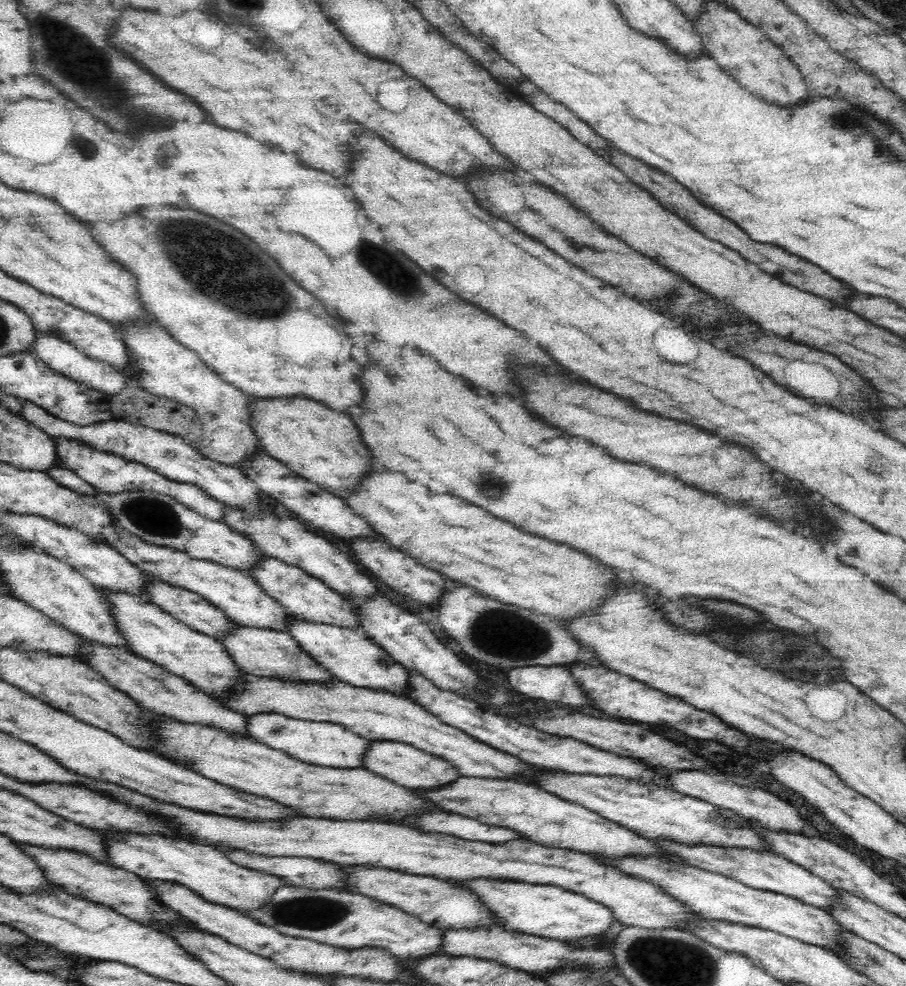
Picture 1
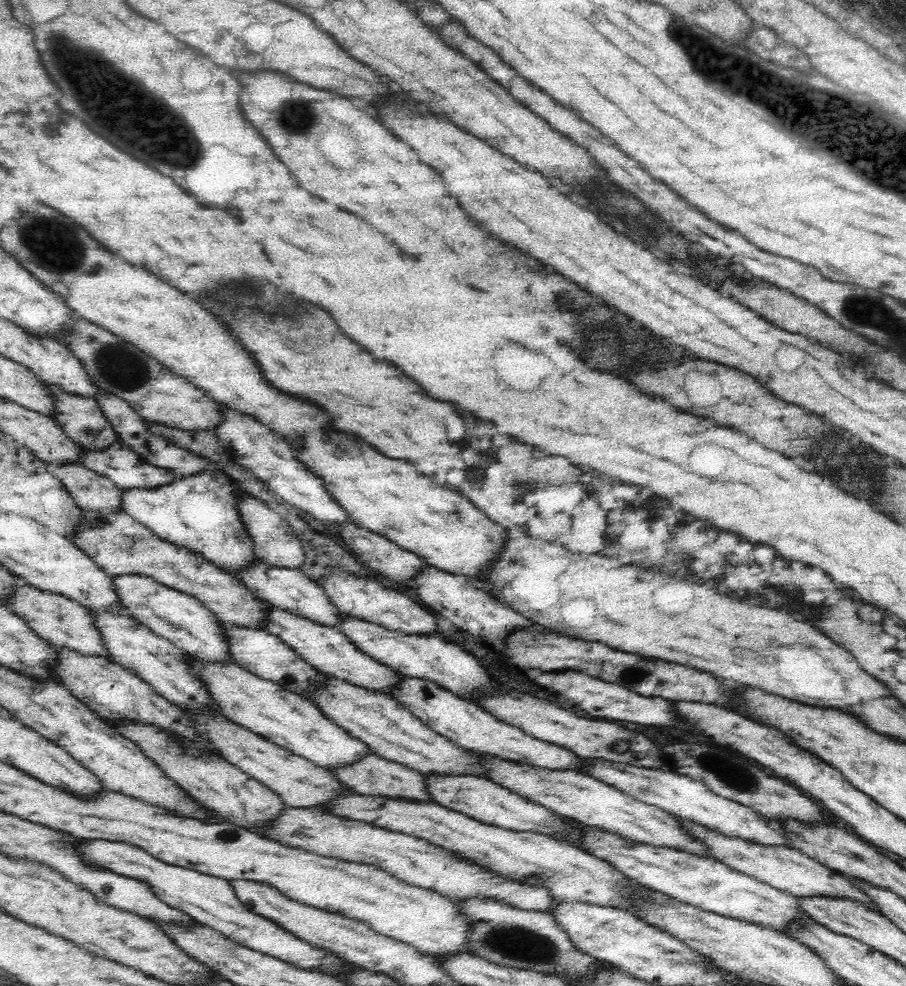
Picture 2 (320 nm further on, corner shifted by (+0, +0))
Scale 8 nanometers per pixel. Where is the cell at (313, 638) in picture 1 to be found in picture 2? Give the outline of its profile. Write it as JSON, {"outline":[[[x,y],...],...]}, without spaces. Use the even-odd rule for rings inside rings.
{"outline":[[[403,677],[395,690],[393,699],[407,708],[414,716],[420,718],[434,732],[478,755],[496,757],[496,759],[502,759],[509,763],[552,769],[557,772],[584,774],[583,766],[580,766],[580,758],[574,752],[560,748],[556,744],[540,742],[537,738],[526,734],[521,728],[498,720],[494,715],[484,711],[478,704],[462,700],[430,680]]]}

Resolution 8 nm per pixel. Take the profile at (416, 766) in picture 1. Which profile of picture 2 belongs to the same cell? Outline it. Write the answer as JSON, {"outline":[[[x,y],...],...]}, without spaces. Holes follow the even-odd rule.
{"outline":[[[425,776],[428,793],[439,806],[460,812],[480,823],[508,829],[514,832],[532,832],[565,842],[573,848],[582,849],[584,844],[584,824],[566,819],[546,807],[536,804],[493,781],[475,778],[474,776]]]}

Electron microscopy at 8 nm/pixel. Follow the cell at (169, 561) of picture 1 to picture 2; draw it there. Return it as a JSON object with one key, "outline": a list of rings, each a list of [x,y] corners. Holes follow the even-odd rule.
{"outline":[[[270,604],[264,605],[266,605],[265,616],[267,616],[265,630],[283,640],[318,672],[393,698],[395,690],[403,677],[392,667],[382,664],[362,652],[353,642],[348,640],[348,637],[341,630],[320,625],[316,621],[300,618]]]}

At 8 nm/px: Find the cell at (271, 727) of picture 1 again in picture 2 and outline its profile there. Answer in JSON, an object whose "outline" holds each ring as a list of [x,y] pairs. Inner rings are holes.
{"outline":[[[370,753],[357,763],[334,769],[332,772],[334,777],[338,776],[338,779],[348,789],[361,796],[384,797],[385,800],[406,800],[417,804],[436,804],[436,801],[428,793],[425,776],[402,764],[386,760],[376,753]]]}

